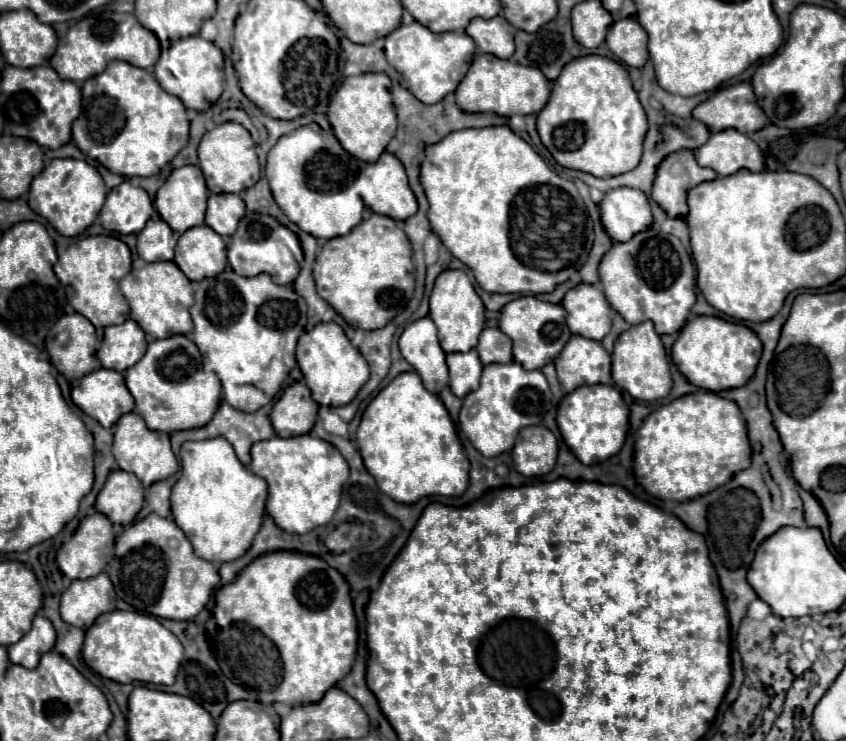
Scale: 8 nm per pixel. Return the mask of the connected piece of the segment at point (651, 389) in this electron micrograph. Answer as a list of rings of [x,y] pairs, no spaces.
[[[643,321],[641,325],[633,325],[631,329],[623,331],[613,349],[613,381],[619,389],[627,391],[633,399],[639,401],[655,401],[671,391],[671,373],[667,363],[667,353],[663,349],[663,343],[659,335],[653,329],[651,321]]]

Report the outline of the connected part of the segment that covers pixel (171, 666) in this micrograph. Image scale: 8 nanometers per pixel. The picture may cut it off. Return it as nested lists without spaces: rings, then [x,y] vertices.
[[[109,611],[97,617],[97,623],[87,629],[83,659],[93,671],[117,683],[141,681],[173,685],[183,659],[183,647],[153,615],[141,615],[138,611]]]

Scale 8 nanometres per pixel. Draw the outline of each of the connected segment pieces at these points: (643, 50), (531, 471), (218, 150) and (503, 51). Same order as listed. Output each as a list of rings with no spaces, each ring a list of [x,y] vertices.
[[[635,17],[615,21],[607,31],[607,47],[629,67],[643,67],[649,59],[647,31]]]
[[[525,427],[517,437],[513,447],[513,463],[515,469],[525,477],[541,477],[547,475],[557,461],[557,439],[555,435],[543,427]]]
[[[229,121],[207,131],[199,143],[197,153],[199,153],[199,167],[205,175],[207,189],[211,193],[239,193],[251,187],[251,177],[253,177],[253,185],[259,181],[259,161],[251,135],[239,123]]]
[[[497,15],[493,19],[473,19],[467,27],[467,35],[475,41],[477,49],[483,53],[497,55],[499,59],[509,59],[515,51],[513,43],[513,25]]]

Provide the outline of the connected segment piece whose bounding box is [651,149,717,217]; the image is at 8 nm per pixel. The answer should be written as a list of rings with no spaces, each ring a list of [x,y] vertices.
[[[683,149],[661,161],[651,197],[665,209],[669,217],[685,217],[689,213],[687,191],[715,177],[717,173],[713,169],[697,165],[693,151]]]

